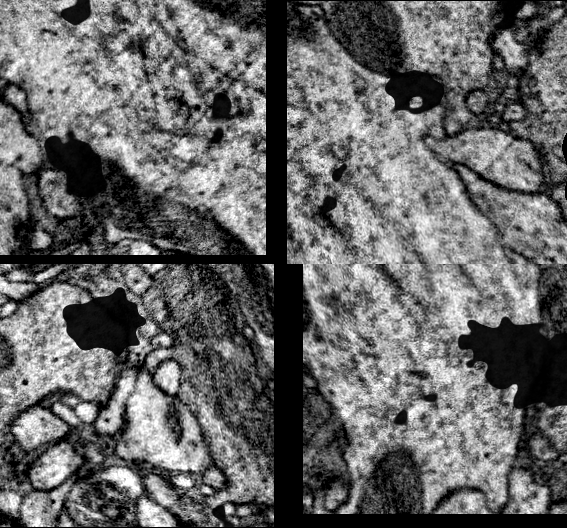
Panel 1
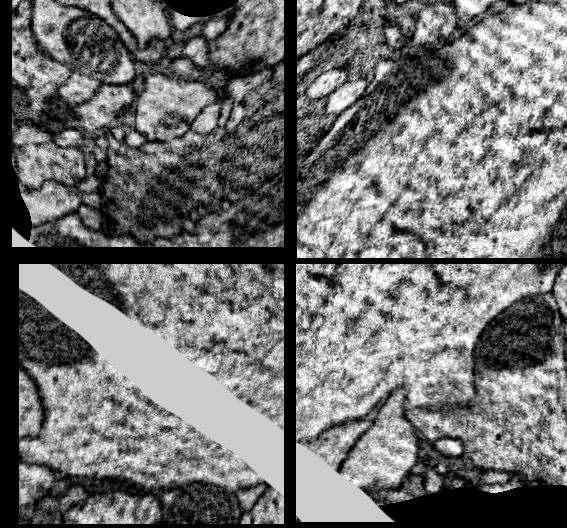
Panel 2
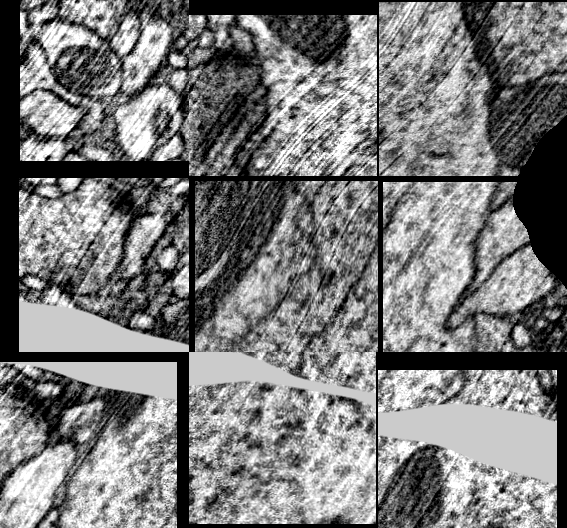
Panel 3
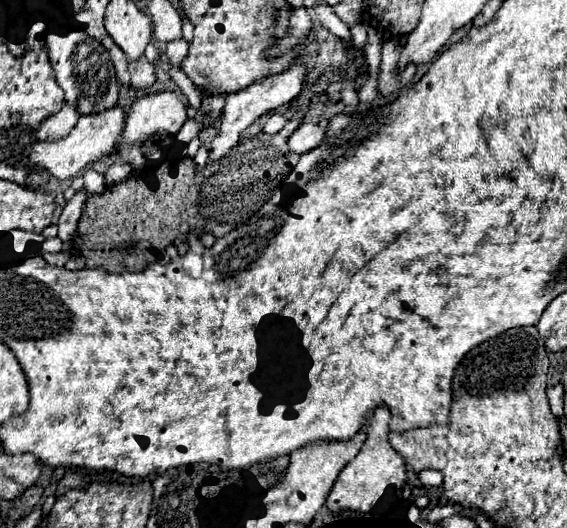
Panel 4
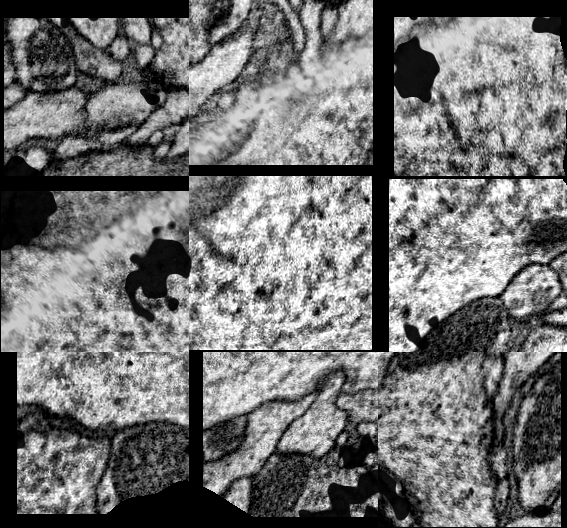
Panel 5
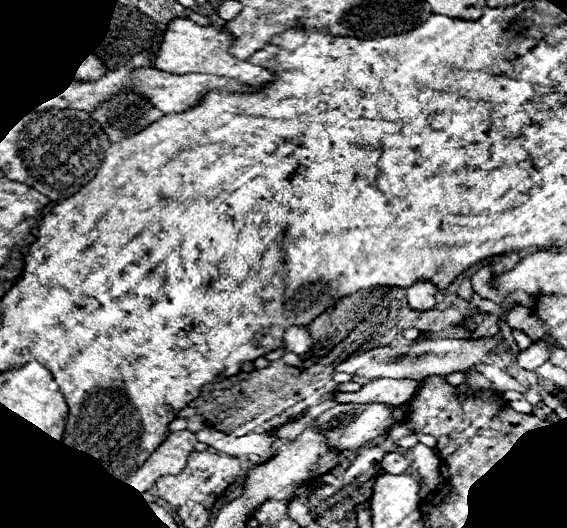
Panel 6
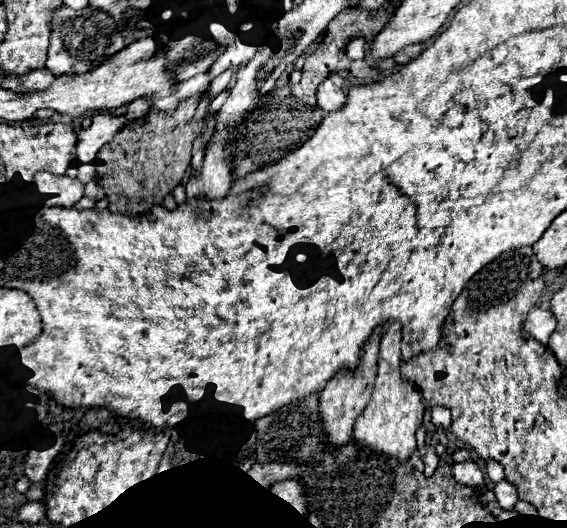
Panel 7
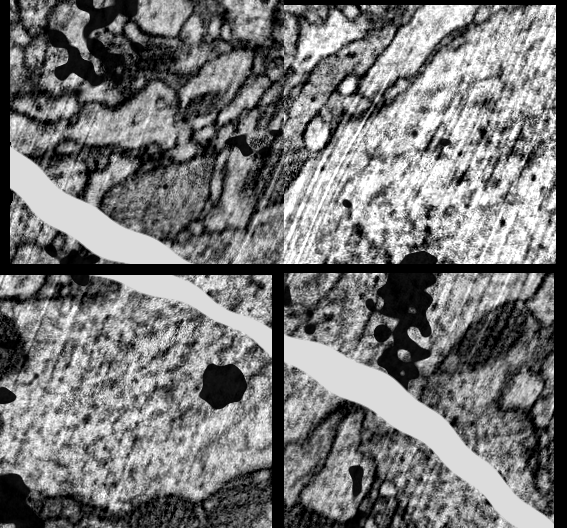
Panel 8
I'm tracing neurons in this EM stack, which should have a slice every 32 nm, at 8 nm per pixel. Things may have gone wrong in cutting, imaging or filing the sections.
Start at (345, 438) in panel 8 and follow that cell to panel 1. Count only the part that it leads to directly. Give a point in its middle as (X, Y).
(497, 156)

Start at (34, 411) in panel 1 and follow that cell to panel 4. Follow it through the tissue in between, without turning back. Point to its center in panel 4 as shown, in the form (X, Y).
(166, 23)

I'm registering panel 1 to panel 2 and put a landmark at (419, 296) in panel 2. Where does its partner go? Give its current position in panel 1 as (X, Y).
(331, 125)

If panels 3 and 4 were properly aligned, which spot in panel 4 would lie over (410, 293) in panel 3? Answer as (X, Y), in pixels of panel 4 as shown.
(336, 383)

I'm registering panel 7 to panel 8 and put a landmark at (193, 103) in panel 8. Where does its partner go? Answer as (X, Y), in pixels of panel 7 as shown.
(191, 49)

